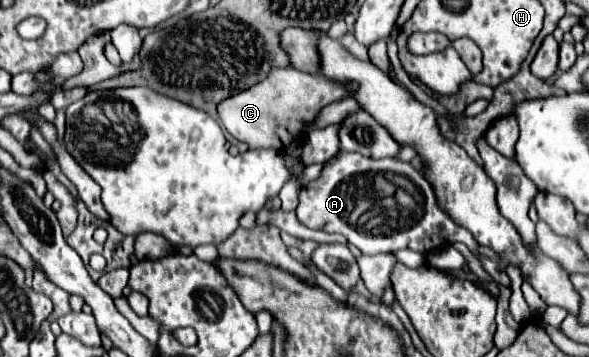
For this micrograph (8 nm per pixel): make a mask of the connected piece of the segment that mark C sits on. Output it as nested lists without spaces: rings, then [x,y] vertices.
[[[293,66],[275,68],[263,82],[251,86],[251,90],[219,102],[217,114],[223,128],[233,138],[249,144],[249,148],[277,148],[283,152],[293,140],[303,140],[305,122],[311,122],[323,106],[347,98],[347,92],[351,92],[349,86],[337,86],[319,74],[305,74]]]

